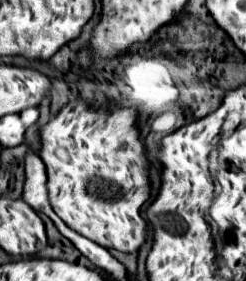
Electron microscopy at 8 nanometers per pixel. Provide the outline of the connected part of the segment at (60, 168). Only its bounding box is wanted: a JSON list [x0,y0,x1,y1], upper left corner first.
[41,101,149,253]

